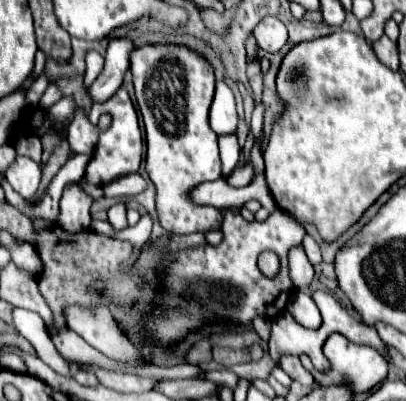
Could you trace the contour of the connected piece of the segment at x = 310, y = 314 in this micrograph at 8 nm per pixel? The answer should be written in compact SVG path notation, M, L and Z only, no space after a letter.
M297 291L290 305L288 305L288 313L305 328L317 329L321 325L320 312L311 296Z

